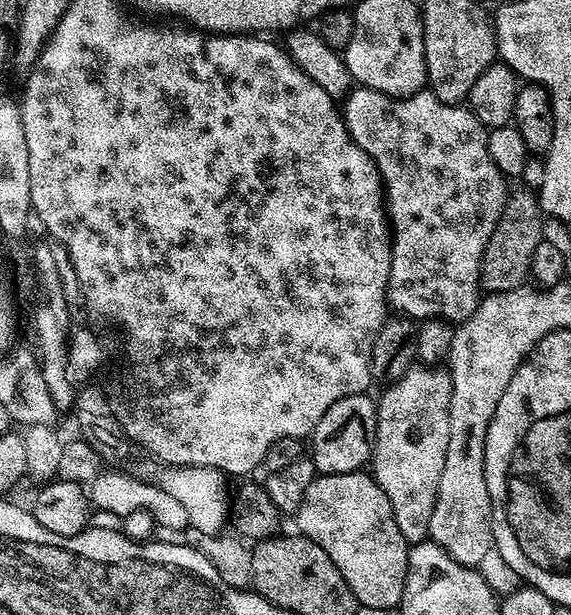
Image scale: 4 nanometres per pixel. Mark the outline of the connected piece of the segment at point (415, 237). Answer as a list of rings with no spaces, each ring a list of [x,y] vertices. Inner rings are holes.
[[[355,85],[341,103],[340,113],[352,140],[357,146],[364,148],[364,152],[368,152],[368,156],[378,169],[379,177],[382,178],[384,205],[390,227],[390,275],[386,289],[389,309],[395,315],[413,320],[441,320],[451,324],[468,320],[468,316],[472,316],[480,301],[480,264],[484,256],[484,248],[488,248],[488,240],[492,240],[496,220],[500,220],[508,197],[507,179],[500,172],[500,168],[492,164],[492,156],[488,156],[487,127],[483,126],[482,121],[470,111],[469,105],[444,104],[444,100],[437,98],[429,88],[423,88],[417,94],[410,94],[406,98],[393,98],[367,86]]]

